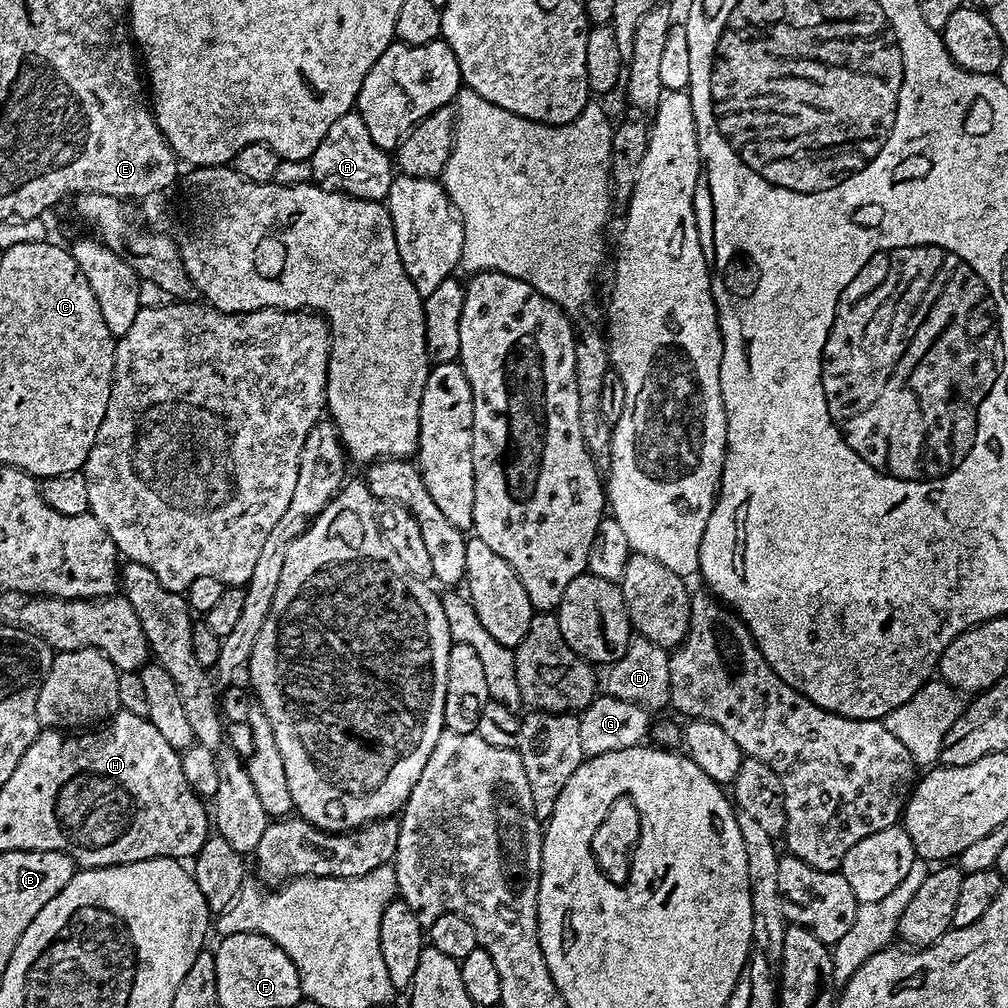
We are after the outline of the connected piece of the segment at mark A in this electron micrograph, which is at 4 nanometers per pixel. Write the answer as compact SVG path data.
M354 110L342 114L342 118L326 130L326 138L318 142L318 150L314 150L311 161L312 180L319 187L356 196L359 200L383 201L394 179L393 157L385 149L374 146L366 122L362 122Z

